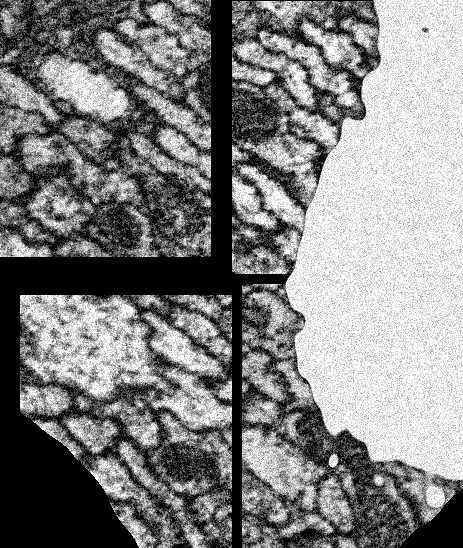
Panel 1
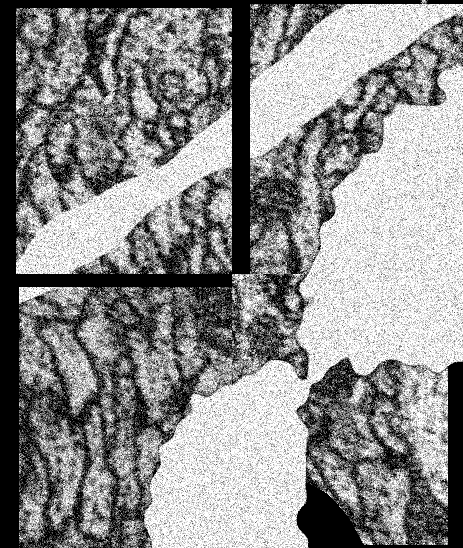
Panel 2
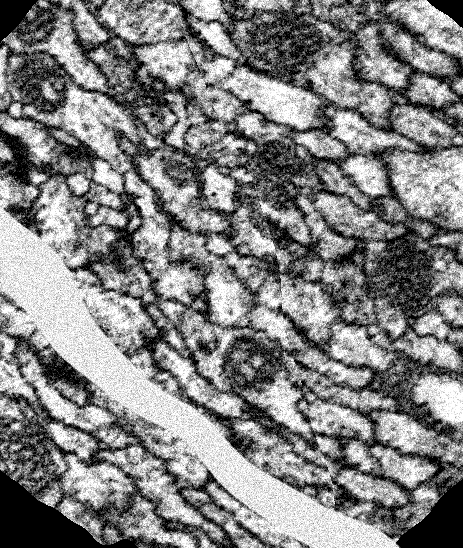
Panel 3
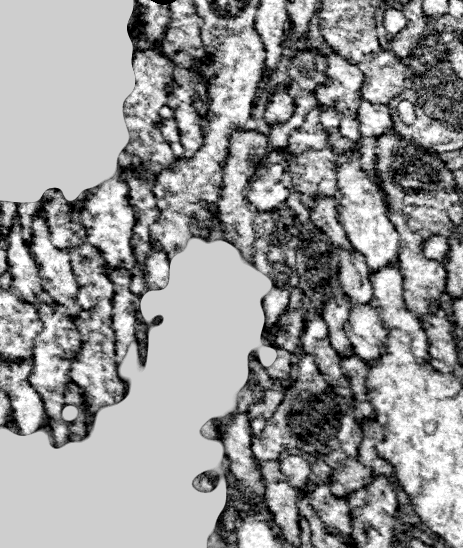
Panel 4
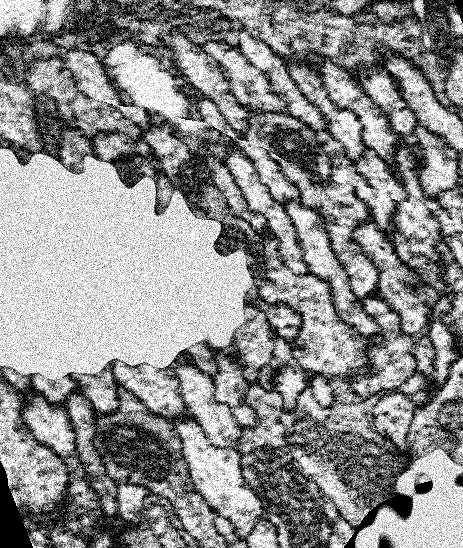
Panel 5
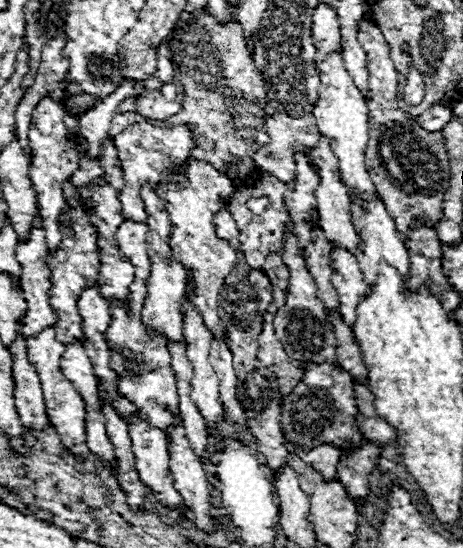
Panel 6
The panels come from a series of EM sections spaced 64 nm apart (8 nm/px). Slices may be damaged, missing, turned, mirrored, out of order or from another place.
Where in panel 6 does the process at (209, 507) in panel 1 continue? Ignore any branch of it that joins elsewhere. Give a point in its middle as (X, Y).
(434, 119)

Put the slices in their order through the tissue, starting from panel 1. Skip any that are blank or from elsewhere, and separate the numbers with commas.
1, 5, 6, 3, 4, 2

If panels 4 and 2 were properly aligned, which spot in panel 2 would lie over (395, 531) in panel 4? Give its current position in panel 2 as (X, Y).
(407, 500)

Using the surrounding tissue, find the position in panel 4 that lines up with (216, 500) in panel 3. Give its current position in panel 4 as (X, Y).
(83, 402)

